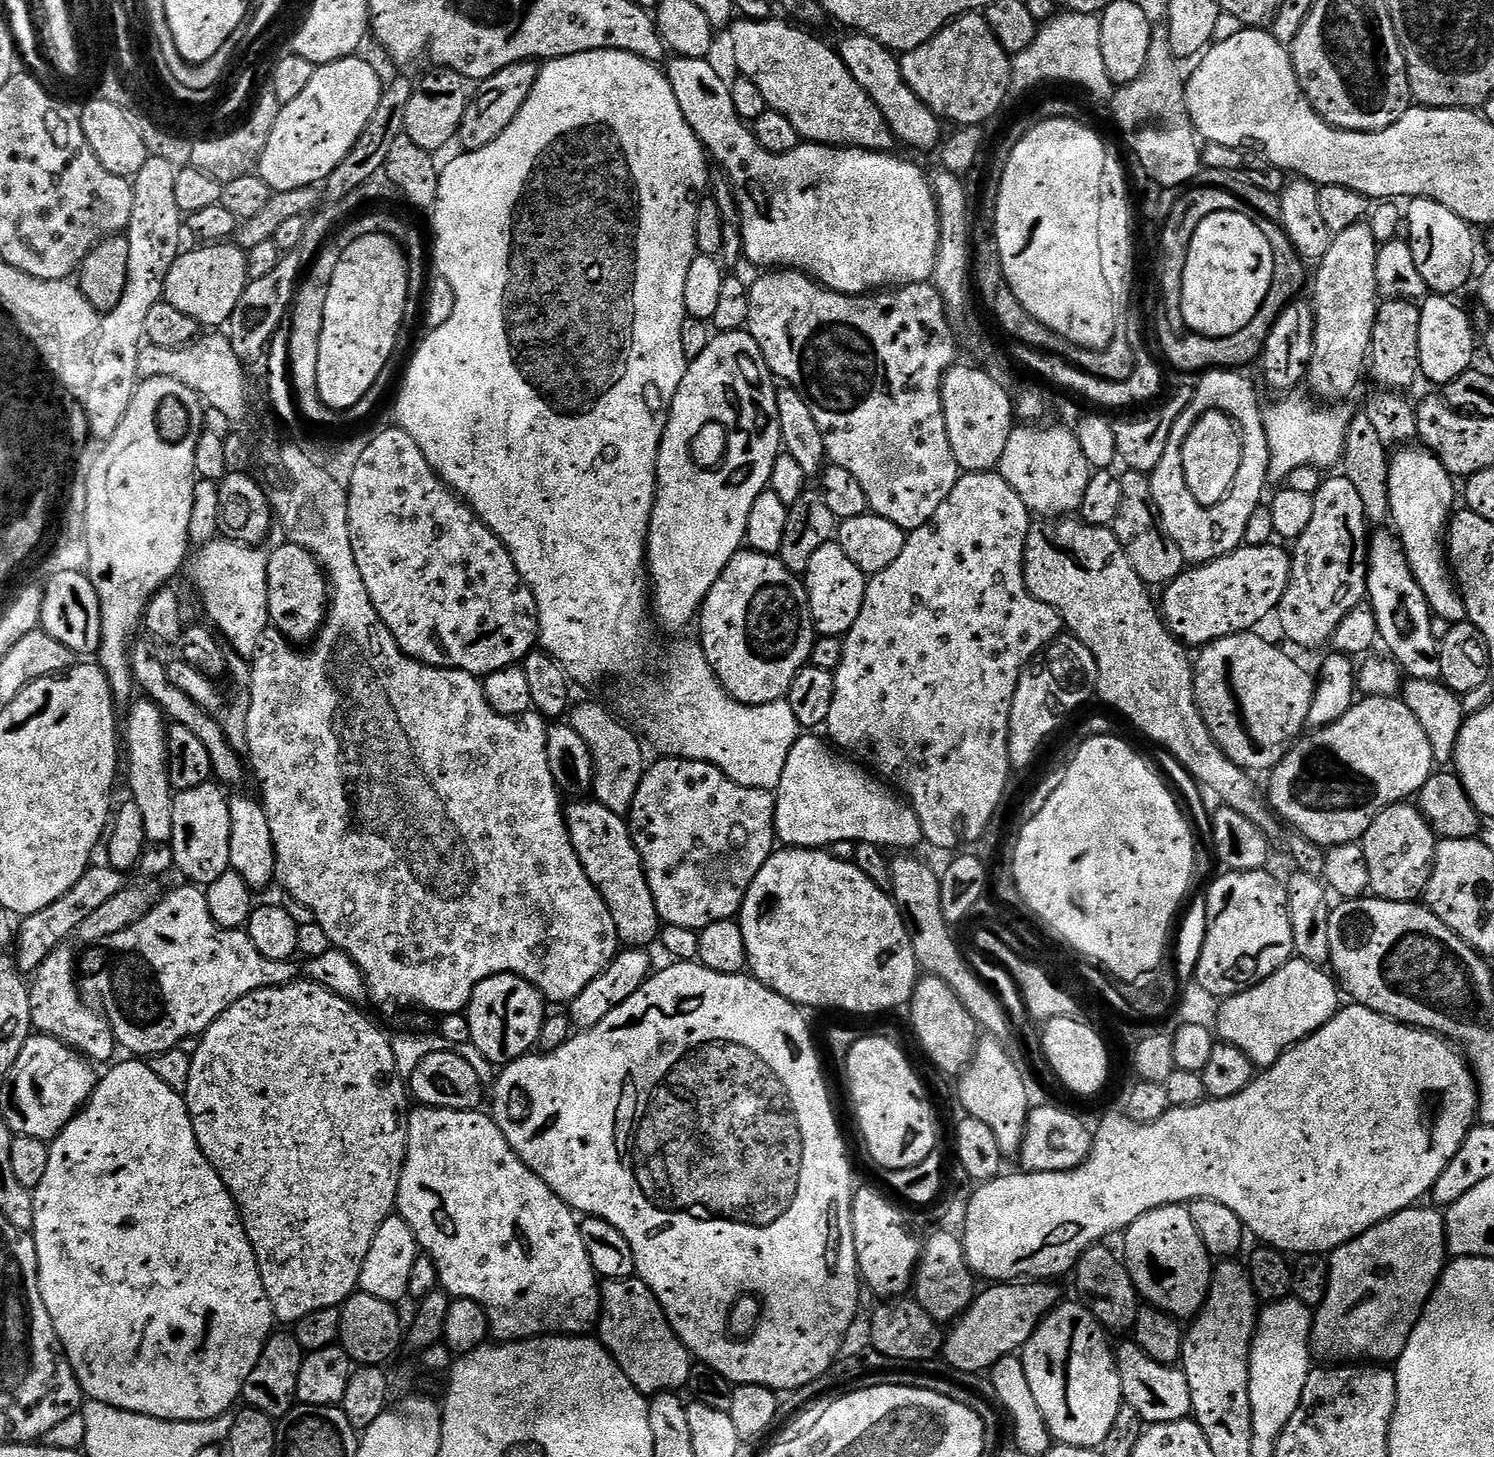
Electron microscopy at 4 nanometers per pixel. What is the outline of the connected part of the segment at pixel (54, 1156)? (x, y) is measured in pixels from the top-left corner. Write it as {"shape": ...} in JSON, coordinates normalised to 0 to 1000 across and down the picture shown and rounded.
{"shape":[[[94,726],[83,727],[86,728],[81,730],[76,730],[72,734],[73,736],[66,739],[59,757],[34,783],[31,806],[21,819],[23,841],[20,848],[23,850],[25,861],[25,885],[58,960],[106,975],[143,975],[150,969],[156,968],[155,963],[161,960],[165,946],[167,946],[167,940],[173,938],[173,932],[183,914],[181,891],[178,891],[175,874],[173,872],[171,861],[163,839],[161,838],[158,824],[153,819],[146,803],[143,803],[133,787],[126,757],[121,750],[111,745],[111,743],[103,737],[101,730]]]}

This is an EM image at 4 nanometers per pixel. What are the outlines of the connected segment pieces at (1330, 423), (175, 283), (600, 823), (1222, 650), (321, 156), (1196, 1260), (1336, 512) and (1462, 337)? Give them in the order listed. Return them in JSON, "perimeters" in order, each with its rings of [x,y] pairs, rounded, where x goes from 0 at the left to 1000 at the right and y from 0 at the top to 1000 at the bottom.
{"perimeters":[[[[867,268],[864,270],[857,271],[855,274],[857,275],[846,283],[847,301],[851,312],[851,326],[852,327],[862,328],[865,323],[870,321],[878,320],[887,323],[899,316],[902,296],[904,295],[906,285],[906,281],[902,281],[903,278],[900,276],[887,279],[879,274],[878,271],[872,272],[871,270],[872,268]]],[[[142,166],[131,170],[134,170],[129,173],[124,172],[116,183],[114,183],[114,188],[111,188],[110,206],[129,217],[135,224],[152,223],[163,198],[167,195],[165,172],[157,166]]],[[[386,548],[378,555],[378,563],[380,566],[380,572],[383,576],[384,583],[395,603],[395,605],[403,614],[406,622],[408,625],[408,630],[411,630],[412,640],[420,649],[434,649],[442,642],[443,632],[438,622],[438,614],[435,614],[434,603],[431,599],[431,592],[423,577],[423,571],[420,568],[420,562],[407,556],[398,548]]],[[[840,433],[829,434],[825,437],[821,437],[817,439],[814,439],[811,442],[807,442],[803,445],[803,451],[801,450],[799,453],[799,463],[801,465],[801,484],[803,485],[805,493],[807,496],[807,498],[810,501],[810,504],[813,507],[813,509],[815,509],[815,512],[821,518],[821,520],[823,520],[829,525],[829,527],[835,528],[836,531],[841,531],[841,530],[848,531],[849,528],[854,526],[854,524],[858,521],[862,516],[863,513],[870,507],[873,502],[876,496],[875,491],[877,490],[878,483],[880,482],[881,469],[879,462],[878,464],[867,453],[865,450],[861,450],[857,445],[853,445],[849,439],[845,439],[845,437],[841,437]]],[[[239,37],[229,40],[226,43],[214,45],[210,54],[207,54],[207,58],[205,58],[205,62],[202,62],[202,65],[199,65],[199,67],[197,67],[197,70],[188,73],[186,78],[186,84],[183,84],[183,89],[181,89],[181,95],[178,95],[178,103],[175,103],[173,113],[173,120],[182,128],[183,132],[193,132],[194,130],[199,130],[200,129],[208,129],[216,127],[219,124],[220,120],[229,111],[229,108],[232,108],[232,106],[234,106],[234,103],[237,103],[237,97],[240,97],[240,95],[244,93],[244,90],[248,84],[248,81],[250,81],[251,76],[253,75],[254,69],[257,65],[258,58],[258,56],[254,56],[254,52],[252,50],[251,45],[248,42],[243,41],[242,39],[243,38]]],[[[781,826],[780,829],[770,830],[764,833],[764,836],[759,838],[752,846],[752,859],[751,864],[755,868],[755,874],[759,880],[761,887],[766,889],[769,896],[777,898],[782,903],[788,905],[800,905],[803,903],[811,882],[813,872],[812,863],[809,862],[805,850],[802,850],[802,844],[799,844],[799,839],[797,839],[795,828],[788,826]]],[[[900,325],[884,329],[883,335],[878,341],[880,356],[874,361],[874,367],[867,371],[865,382],[865,396],[861,408],[855,418],[857,431],[865,442],[870,445],[884,445],[890,441],[896,432],[896,428],[908,416],[914,412],[916,408],[916,371],[917,370],[917,358],[913,352],[911,340],[908,334]]],[[[956,202],[950,209],[949,224],[949,246],[950,258],[957,263],[966,265],[986,252],[985,246],[989,242],[989,228],[985,226],[985,220],[975,209],[971,203]]]]}

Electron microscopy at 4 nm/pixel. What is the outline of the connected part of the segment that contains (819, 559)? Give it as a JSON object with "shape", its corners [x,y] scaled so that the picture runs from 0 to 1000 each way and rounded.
{"shape":[[[562,372],[550,375],[542,383],[542,388],[537,393],[538,404],[541,406],[541,415],[544,419],[544,429],[546,430],[547,437],[558,437],[564,438],[574,427],[577,413],[580,410],[582,396],[579,395],[564,377]]]}

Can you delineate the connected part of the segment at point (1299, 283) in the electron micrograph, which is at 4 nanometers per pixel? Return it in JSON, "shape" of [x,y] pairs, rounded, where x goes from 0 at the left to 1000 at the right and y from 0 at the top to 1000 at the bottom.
{"shape":[[[849,150],[845,152],[845,156],[847,163],[850,166],[850,169],[853,172],[854,185],[853,185],[851,196],[845,207],[845,210],[842,213],[842,216],[839,216],[837,221],[831,226],[829,226],[829,229],[821,231],[821,243],[814,243],[815,253],[823,253],[823,243],[825,243],[825,253],[829,253],[831,251],[833,251],[832,250],[840,251],[846,243],[846,235],[853,224],[853,221],[859,216],[860,210],[865,208],[865,206],[872,201],[870,200],[872,199],[873,194],[875,192],[876,194],[877,192],[876,182],[869,174],[866,166],[863,166],[863,163],[859,160],[859,156],[855,152]]]}

